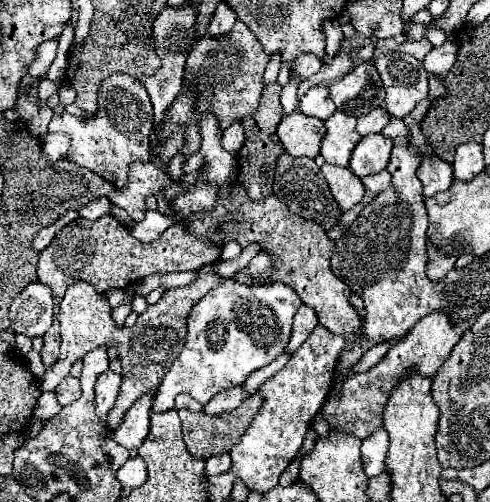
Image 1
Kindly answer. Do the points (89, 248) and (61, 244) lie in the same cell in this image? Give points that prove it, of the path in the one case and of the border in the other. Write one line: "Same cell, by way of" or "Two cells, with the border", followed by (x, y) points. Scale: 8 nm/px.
Same cell, by way of (75, 241)

